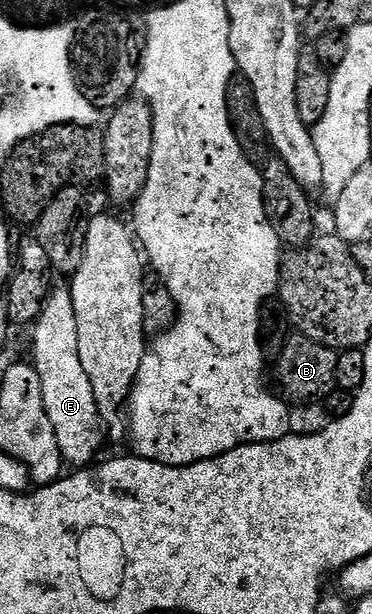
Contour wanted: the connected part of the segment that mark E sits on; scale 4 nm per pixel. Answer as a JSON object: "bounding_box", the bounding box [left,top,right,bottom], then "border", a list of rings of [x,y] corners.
{"bounding_box":[33,287,107,466],"border":[[[55,287],[46,297],[46,305],[33,325],[34,331],[34,369],[40,374],[40,386],[44,390],[44,410],[48,410],[48,418],[52,422],[52,430],[56,430],[56,442],[60,442],[60,454],[63,461],[70,466],[90,466],[99,459],[98,451],[102,443],[107,443],[106,426],[96,406],[96,394],[92,394],[92,382],[88,382],[88,374],[84,374],[84,365],[80,363],[78,349],[78,331],[76,330],[76,310],[72,302],[69,287]]]}

